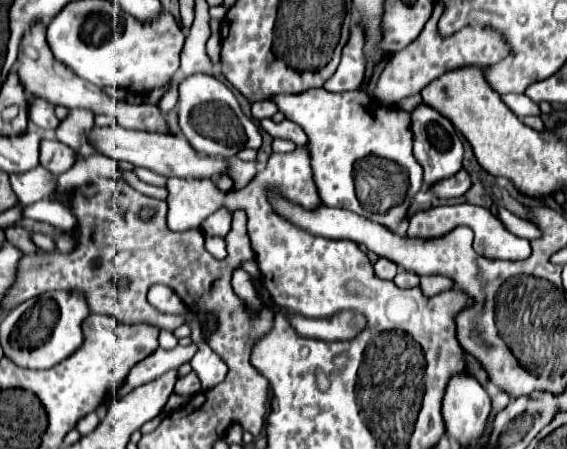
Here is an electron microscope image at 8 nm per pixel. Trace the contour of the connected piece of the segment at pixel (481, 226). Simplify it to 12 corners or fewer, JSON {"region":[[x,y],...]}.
{"region":[[437,206],[409,220],[407,236],[439,238],[457,226],[475,234],[473,250],[525,260],[529,240],[511,234],[487,208]]}

